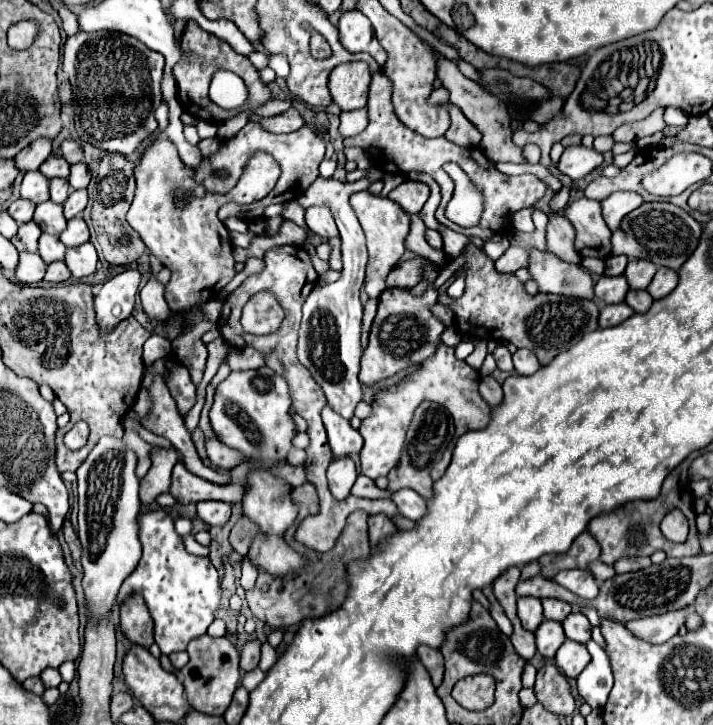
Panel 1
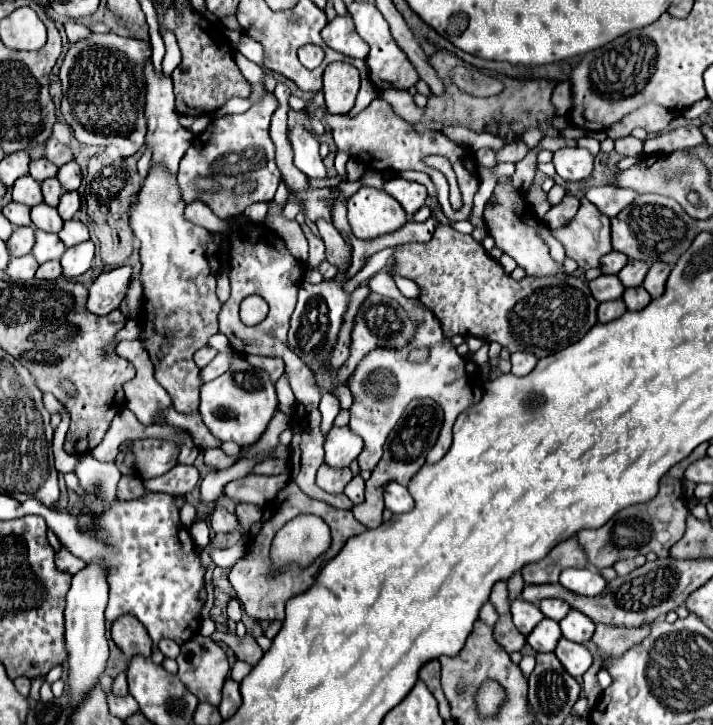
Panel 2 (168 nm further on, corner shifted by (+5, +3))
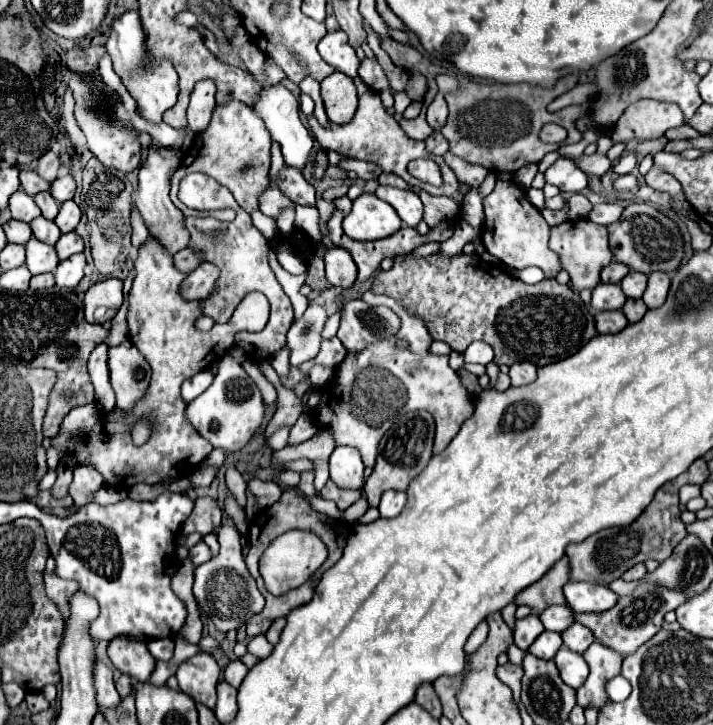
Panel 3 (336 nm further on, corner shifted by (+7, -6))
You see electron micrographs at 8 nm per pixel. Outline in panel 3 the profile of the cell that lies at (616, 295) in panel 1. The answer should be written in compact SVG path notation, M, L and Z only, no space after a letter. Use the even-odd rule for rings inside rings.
M599 283L593 289L593 299L591 307L595 311L607 311L607 309L621 309L625 305L627 297L623 295L619 285L609 285L609 283Z

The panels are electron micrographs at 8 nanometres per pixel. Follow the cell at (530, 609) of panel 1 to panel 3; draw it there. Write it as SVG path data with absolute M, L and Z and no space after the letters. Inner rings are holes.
M529 615L525 619L517 619L515 623L515 631L513 631L513 637L515 637L515 645L523 651L529 649L529 645L541 635L541 631L545 631L543 623L539 621L537 615Z

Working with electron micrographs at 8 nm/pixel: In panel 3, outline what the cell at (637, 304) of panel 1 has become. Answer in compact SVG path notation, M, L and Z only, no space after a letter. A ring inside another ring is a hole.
M627 299L625 307L623 307L623 313L627 315L629 323L637 323L637 321L643 319L643 315L647 313L647 307L643 305L641 299Z

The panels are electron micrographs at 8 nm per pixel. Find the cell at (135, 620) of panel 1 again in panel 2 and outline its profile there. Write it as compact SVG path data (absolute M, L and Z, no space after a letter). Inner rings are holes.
M121 616L113 622L111 638L115 644L131 658L135 654L149 656L153 642L145 630L145 626L135 616Z

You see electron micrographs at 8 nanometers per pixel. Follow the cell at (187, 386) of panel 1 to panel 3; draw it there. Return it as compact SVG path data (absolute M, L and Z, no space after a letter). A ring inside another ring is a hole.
M147 239L141 247L139 257L135 259L135 271L137 275L129 291L127 327L131 341L151 365L149 387L133 409L121 411L121 421L111 421L109 415L101 415L89 433L57 433L51 439L51 445L61 453L57 481L51 487L51 495L55 499L65 499L69 495L73 471L79 465L91 465L97 469L103 475L105 487L113 487L117 491L129 491L137 483L155 485L163 479L191 475L207 459L213 447L203 437L197 437L197 431L185 421L185 401L179 393L181 383L187 377L211 367L235 345L233 323L237 325L237 331L261 331L267 325L269 301L261 293L249 293L225 325L215 325L207 333L197 331L193 323L201 317L199 301L185 301L179 295L179 283L187 275L173 267L171 255L157 247L157 241ZM161 301L167 301L167 307L163 307ZM139 419L149 419L153 429L151 437L137 447L131 439L131 427Z

